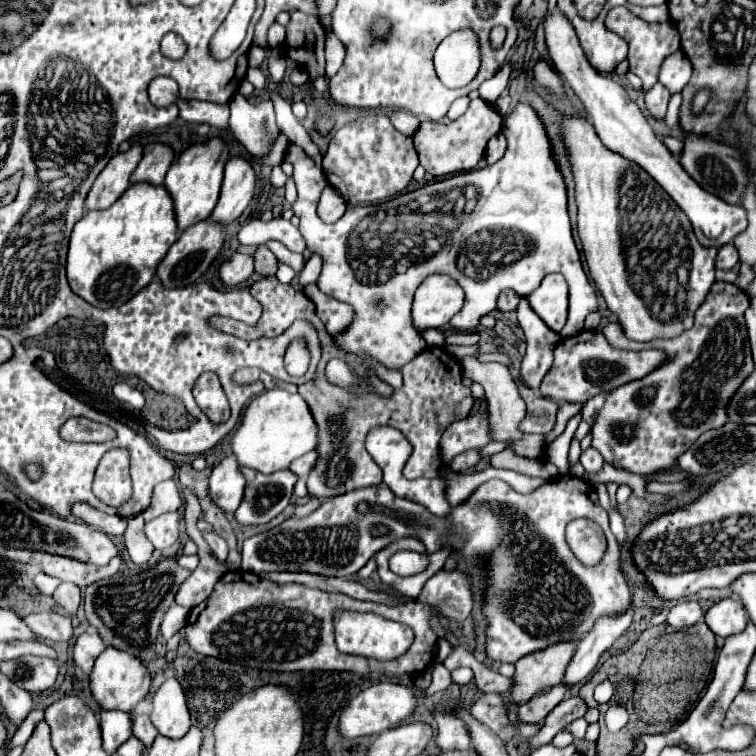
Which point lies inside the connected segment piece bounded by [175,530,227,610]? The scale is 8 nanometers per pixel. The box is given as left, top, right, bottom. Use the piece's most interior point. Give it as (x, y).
(195, 590)

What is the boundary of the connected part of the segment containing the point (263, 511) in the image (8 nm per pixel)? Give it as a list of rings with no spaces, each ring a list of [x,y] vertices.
[[[245,466],[239,470],[247,480],[243,502],[235,512],[235,520],[241,526],[267,524],[285,510],[297,482],[297,476],[291,470],[281,470],[275,474],[261,474]]]

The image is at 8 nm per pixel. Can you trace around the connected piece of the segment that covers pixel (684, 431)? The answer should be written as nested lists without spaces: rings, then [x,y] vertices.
[[[715,282],[709,290],[709,296],[705,302],[697,308],[693,316],[693,328],[689,332],[681,332],[681,336],[669,338],[669,340],[649,340],[649,342],[633,342],[625,336],[619,322],[609,322],[603,328],[605,338],[621,350],[645,350],[645,348],[661,348],[669,354],[669,360],[651,372],[649,376],[629,382],[625,386],[619,386],[611,392],[601,392],[593,398],[589,398],[583,404],[583,420],[591,422],[591,434],[593,442],[591,446],[601,452],[601,456],[629,472],[647,476],[661,470],[671,470],[683,450],[689,448],[703,432],[719,428],[727,422],[725,406],[731,398],[731,394],[743,384],[743,380],[753,372],[753,358],[747,338],[747,328],[743,314],[749,308],[749,296],[737,288],[735,284]]]

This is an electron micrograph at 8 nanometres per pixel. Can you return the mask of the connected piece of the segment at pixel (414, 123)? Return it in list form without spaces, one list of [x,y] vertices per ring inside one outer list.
[[[397,110],[391,114],[391,122],[393,126],[403,132],[405,136],[413,137],[419,128],[420,121],[417,118],[412,118],[405,112],[405,110]]]

